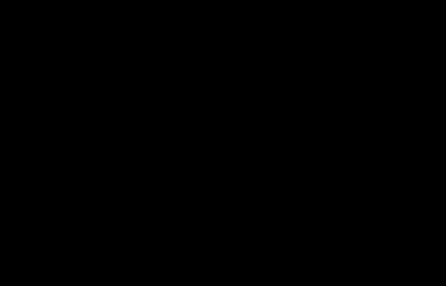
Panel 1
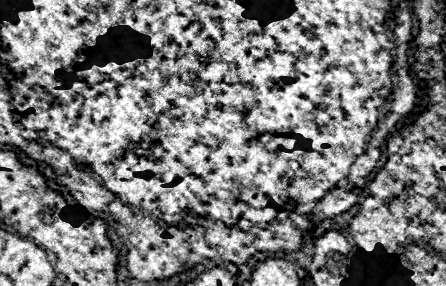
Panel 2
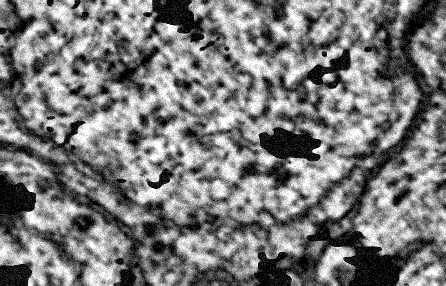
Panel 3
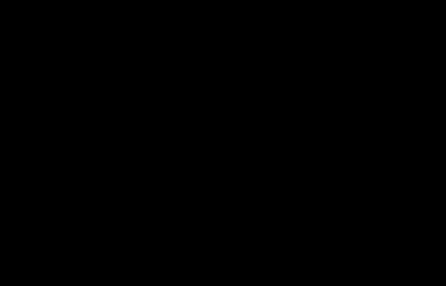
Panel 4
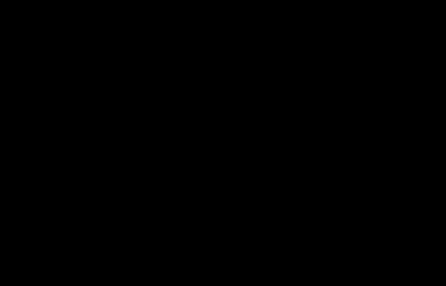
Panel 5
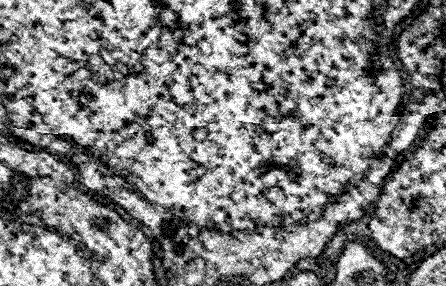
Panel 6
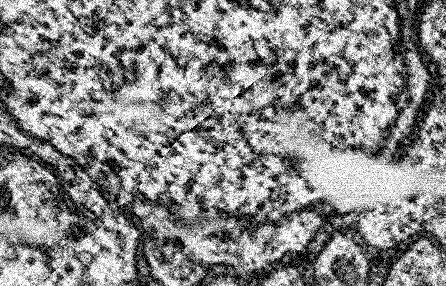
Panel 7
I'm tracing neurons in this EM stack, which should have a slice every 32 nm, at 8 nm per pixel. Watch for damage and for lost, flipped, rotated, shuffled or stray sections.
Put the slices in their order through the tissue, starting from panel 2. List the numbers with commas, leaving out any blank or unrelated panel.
2, 7, 3, 6

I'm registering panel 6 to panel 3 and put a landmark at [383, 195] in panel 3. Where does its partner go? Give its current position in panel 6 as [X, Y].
[400, 198]

